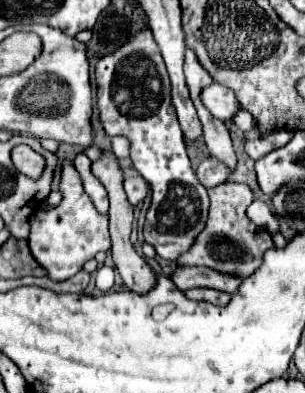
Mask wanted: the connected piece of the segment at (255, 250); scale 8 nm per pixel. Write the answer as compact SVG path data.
M232 182L210 188L208 196L210 196L208 224L204 226L204 232L196 238L196 244L192 244L192 248L184 252L178 258L178 262L188 266L206 266L224 274L248 278L252 272L260 268L264 252L268 248L274 248L272 236L264 228L258 228L254 222L250 222L246 216L246 208L252 204L254 194L248 188L248 184Z

